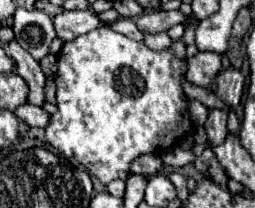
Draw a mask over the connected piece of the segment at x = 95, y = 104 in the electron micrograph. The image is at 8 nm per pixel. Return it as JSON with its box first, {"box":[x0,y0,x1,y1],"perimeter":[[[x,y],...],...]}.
{"box":[46,27,192,185],"perimeter":[[[100,27],[100,29],[94,29],[92,33],[86,33],[78,39],[72,39],[68,43],[64,43],[64,47],[60,49],[58,53],[58,75],[55,77],[56,82],[56,107],[58,111],[54,115],[50,115],[50,123],[46,127],[46,139],[48,143],[62,151],[66,157],[74,157],[78,163],[82,163],[90,175],[98,177],[104,185],[108,185],[112,179],[126,179],[130,175],[130,163],[140,157],[140,155],[146,155],[146,153],[160,153],[160,151],[168,151],[172,147],[176,147],[176,141],[180,141],[184,135],[174,135],[178,129],[184,129],[182,125],[188,125],[188,129],[192,129],[190,125],[190,101],[186,99],[184,95],[184,89],[182,89],[182,79],[186,75],[186,61],[184,59],[178,59],[174,55],[172,49],[164,49],[164,51],[152,51],[148,49],[142,41],[132,41],[120,33],[114,33],[110,27]]]}

